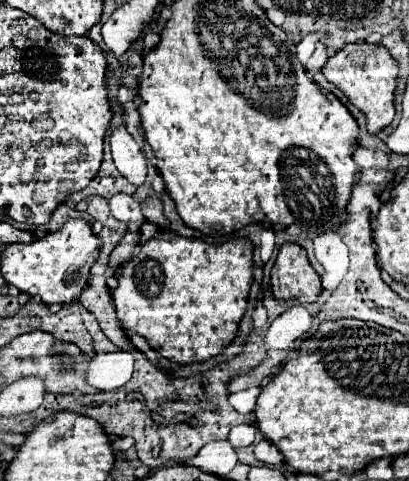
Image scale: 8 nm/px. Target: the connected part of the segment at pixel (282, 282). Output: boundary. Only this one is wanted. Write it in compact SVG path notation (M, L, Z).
M285 243L279 249L277 261L271 269L273 297L279 301L297 299L299 303L315 303L321 287L321 277L311 267L303 247Z

